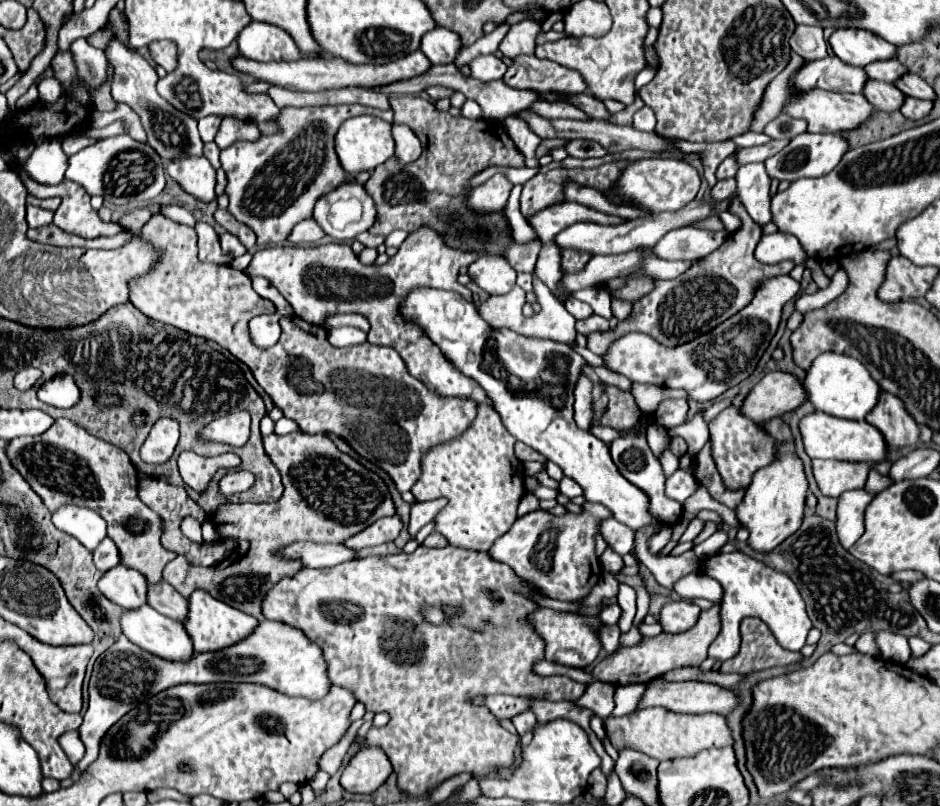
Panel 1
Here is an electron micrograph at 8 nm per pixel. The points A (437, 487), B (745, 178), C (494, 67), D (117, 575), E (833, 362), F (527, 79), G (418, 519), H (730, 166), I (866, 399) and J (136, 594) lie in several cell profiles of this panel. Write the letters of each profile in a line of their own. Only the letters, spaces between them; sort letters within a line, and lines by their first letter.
A
B
C
D J
E I
F
G
H

